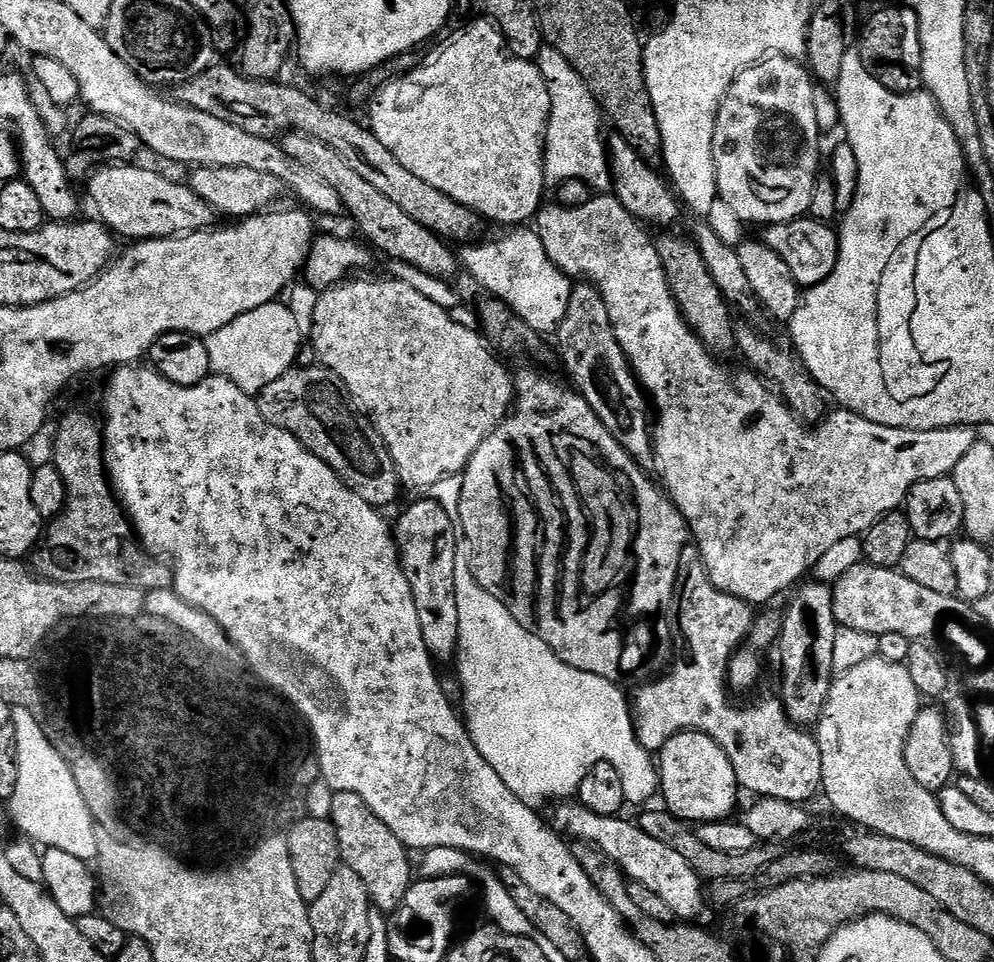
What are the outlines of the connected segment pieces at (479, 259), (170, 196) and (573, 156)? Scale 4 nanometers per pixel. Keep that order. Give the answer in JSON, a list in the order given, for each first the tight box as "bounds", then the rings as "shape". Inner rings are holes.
[{"bounds":[458,226,573,336],"shape":[[[518,226],[509,232],[510,235],[484,245],[480,242],[465,245],[458,254],[461,267],[468,270],[487,295],[507,305],[538,336],[555,335],[566,314],[573,281],[552,263],[539,233],[528,226]]]},{"bounds":[87,162,213,242],"shape":[[[132,162],[101,166],[91,173],[87,181],[88,196],[96,207],[95,215],[117,237],[125,236],[128,242],[169,240],[171,236],[188,236],[192,232],[202,232],[213,227],[212,208],[198,198],[191,187],[185,183],[179,184],[160,172],[136,166]]]},{"bounds":[535,47,612,194],"shape":[[[543,47],[536,55],[535,65],[540,69],[542,78],[546,82],[546,90],[550,90],[550,118],[548,119],[548,136],[544,140],[544,183],[548,186],[559,186],[567,180],[580,180],[597,193],[604,194],[611,189],[612,174],[608,171],[608,149],[606,135],[600,129],[602,113],[600,105],[592,96],[591,90],[579,74],[569,66],[566,58],[558,54],[558,50]]]}]

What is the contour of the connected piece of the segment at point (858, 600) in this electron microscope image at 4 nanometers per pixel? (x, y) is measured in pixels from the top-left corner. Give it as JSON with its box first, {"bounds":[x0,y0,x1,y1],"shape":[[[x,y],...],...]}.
{"bounds":[832,562,974,642],"shape":[[[861,562],[842,574],[832,588],[834,614],[837,625],[853,628],[871,636],[902,634],[913,642],[932,636],[943,624],[964,624],[973,619],[974,612],[959,600],[959,595],[938,594],[938,590],[926,590],[918,582],[910,582],[895,567],[879,568],[876,564]]]}

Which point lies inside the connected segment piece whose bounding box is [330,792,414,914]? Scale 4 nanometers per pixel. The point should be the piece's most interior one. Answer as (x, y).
(370, 850)

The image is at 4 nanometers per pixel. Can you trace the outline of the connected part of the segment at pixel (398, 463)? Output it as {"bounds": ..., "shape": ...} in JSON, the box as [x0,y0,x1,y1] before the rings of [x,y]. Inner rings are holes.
{"bounds":[312,278,513,489],"shape":[[[360,278],[319,293],[320,301],[312,312],[312,348],[317,361],[336,375],[349,401],[380,435],[405,489],[432,488],[447,476],[459,477],[478,446],[513,411],[513,373],[495,360],[479,331],[471,332],[452,320],[451,311],[436,306],[404,282],[356,279]]]}

